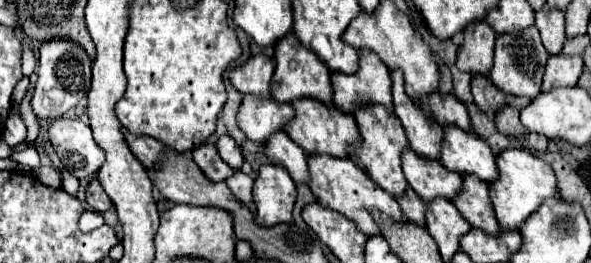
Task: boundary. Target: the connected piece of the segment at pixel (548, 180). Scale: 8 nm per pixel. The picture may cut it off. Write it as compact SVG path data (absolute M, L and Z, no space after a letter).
M507 149L499 153L497 169L499 179L493 185L489 185L489 195L493 201L495 217L505 231L517 231L519 225L523 225L523 221L527 221L527 217L535 209L539 209L539 205L543 205L543 201L559 197L555 171L541 157L533 155L527 149Z

